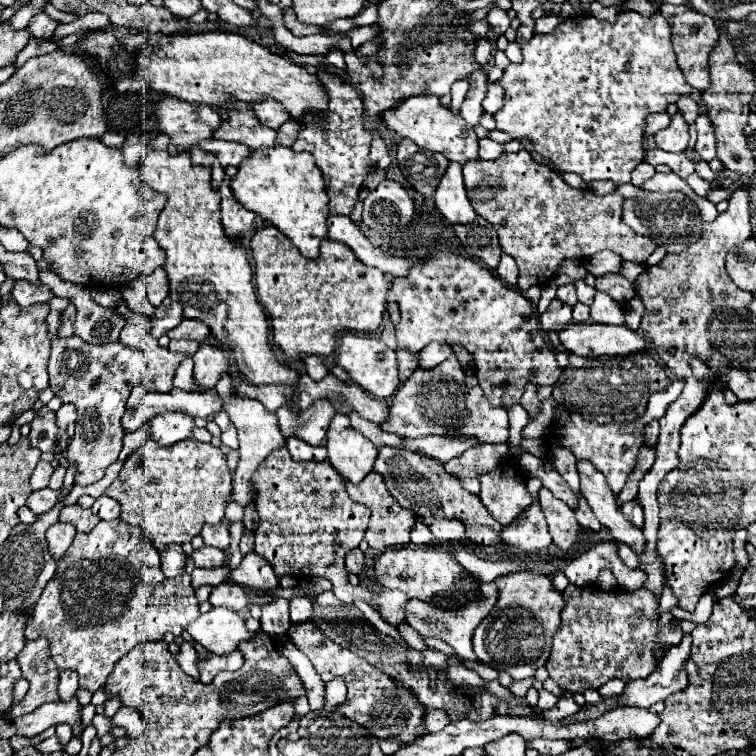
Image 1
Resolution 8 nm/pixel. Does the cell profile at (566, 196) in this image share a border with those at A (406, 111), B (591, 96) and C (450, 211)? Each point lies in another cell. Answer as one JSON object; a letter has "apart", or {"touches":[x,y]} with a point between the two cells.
{"A":{"touches":[471,160]},"B":{"touches":[555,170]},"C":{"touches":[466,191]}}

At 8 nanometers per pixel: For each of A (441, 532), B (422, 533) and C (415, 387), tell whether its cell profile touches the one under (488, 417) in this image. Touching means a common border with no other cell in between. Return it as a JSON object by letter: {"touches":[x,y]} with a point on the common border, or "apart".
{"A":"apart","B":"apart","C":{"touches":[464,401]}}

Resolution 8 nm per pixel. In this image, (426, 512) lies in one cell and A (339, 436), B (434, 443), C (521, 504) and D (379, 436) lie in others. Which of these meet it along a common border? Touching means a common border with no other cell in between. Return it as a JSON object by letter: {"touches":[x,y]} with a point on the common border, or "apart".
{"A":{"touches":[376,459]},"B":{"touches":[421,455]},"C":{"touches":[489,511]},"D":{"touches":[389,445]}}

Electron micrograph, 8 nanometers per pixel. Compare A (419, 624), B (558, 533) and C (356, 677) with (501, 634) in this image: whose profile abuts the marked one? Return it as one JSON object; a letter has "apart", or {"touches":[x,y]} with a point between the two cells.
{"A":{"touches":[483,618]},"B":"apart","C":"apart"}

